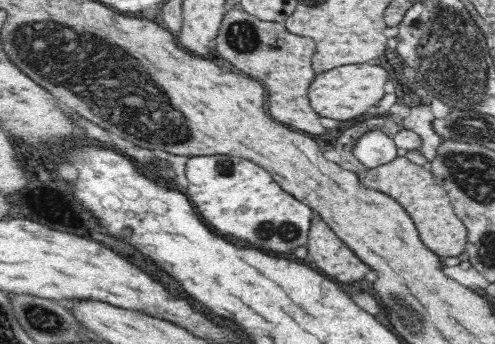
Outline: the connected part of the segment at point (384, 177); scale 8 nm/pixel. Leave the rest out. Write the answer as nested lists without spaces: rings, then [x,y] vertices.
[[[398,156],[389,163],[368,169],[361,182],[369,189],[380,191],[396,199],[413,220],[421,241],[433,253],[441,257],[457,257],[463,253],[467,243],[467,228],[454,213],[449,194],[441,184],[436,182],[429,169]]]

